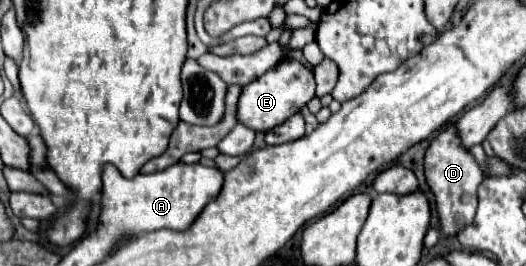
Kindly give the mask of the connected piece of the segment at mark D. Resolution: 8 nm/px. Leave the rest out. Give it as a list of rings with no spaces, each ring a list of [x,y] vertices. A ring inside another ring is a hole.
[[[452,124],[442,128],[442,132],[432,142],[432,146],[428,148],[428,154],[424,158],[426,182],[434,194],[434,200],[436,200],[440,232],[444,238],[456,236],[466,224],[470,224],[470,220],[474,220],[476,190],[478,190],[478,184],[484,180],[478,164],[474,164],[474,162],[476,160],[470,156],[470,152],[460,146],[458,134]]]

